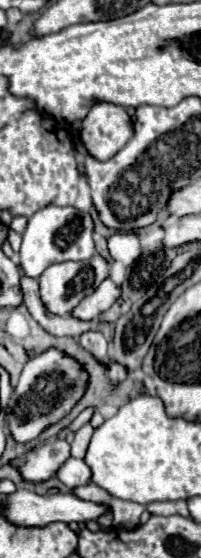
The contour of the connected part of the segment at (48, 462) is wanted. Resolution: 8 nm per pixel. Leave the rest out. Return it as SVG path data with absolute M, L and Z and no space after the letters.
M62 438L52 444L44 444L26 456L26 464L20 468L20 474L30 482L48 480L56 474L56 470L70 458L70 444Z

